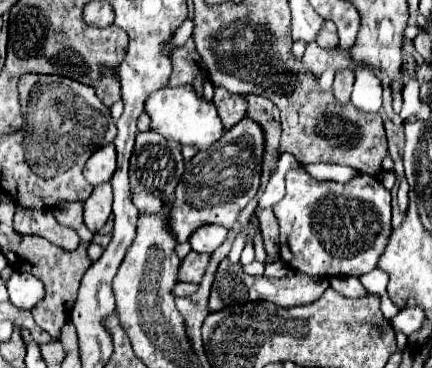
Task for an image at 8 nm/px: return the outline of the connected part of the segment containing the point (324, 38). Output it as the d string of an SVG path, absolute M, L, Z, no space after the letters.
M325 20L319 36L317 36L317 42L321 48L327 48L327 50L335 50L337 44L339 44L339 36L337 36L337 28L333 22Z

